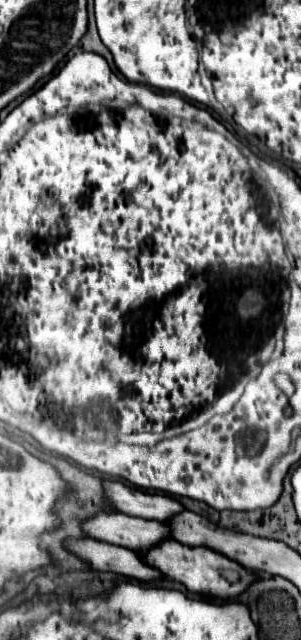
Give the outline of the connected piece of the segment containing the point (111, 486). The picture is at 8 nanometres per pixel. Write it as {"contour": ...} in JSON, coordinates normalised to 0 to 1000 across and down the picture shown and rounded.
{"contour":[[[352,750],[352,775],[365,775],[365,788],[379,788],[385,800],[412,800],[425,806],[465,806],[485,813],[525,813],[545,816],[565,806],[605,800],[605,791],[558,778],[558,775],[505,775],[478,772],[458,763],[412,759],[405,753]]]}

